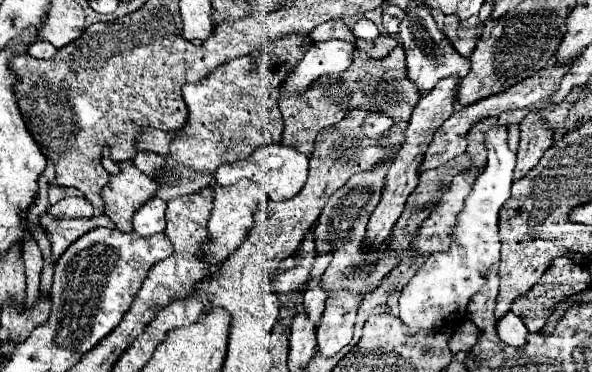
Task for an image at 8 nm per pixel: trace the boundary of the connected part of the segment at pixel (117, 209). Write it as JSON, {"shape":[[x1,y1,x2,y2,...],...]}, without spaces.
{"shape":[[130,160,120,162,120,174,110,176,110,182,102,188,104,198,104,214,116,224,116,228,122,232,132,230,132,214,154,196,156,186,152,188,152,182,146,174,142,174]]}

